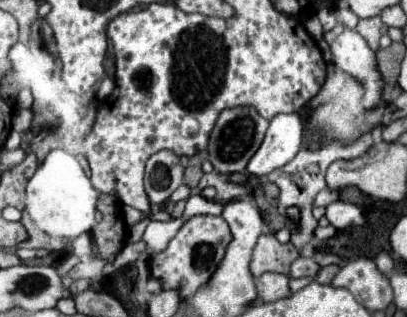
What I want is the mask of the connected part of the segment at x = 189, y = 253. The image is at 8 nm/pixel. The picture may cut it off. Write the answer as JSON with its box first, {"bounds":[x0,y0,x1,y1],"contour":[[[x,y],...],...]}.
{"bounds":[151,215,231,299],"contour":[[[197,215],[189,219],[179,233],[171,239],[167,249],[159,255],[151,257],[151,275],[159,277],[163,283],[163,289],[179,289],[181,297],[187,299],[191,297],[201,285],[209,281],[213,271],[217,269],[219,261],[225,255],[225,247],[231,241],[229,225],[223,217],[213,217],[213,215]]]}

